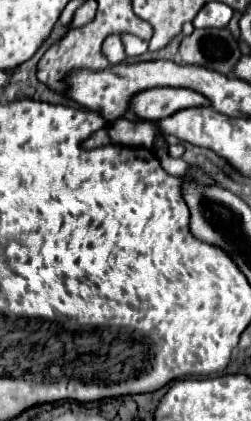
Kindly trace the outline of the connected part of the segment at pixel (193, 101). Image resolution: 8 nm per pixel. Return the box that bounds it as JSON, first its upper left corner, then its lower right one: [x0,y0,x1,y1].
[128,87,210,121]

